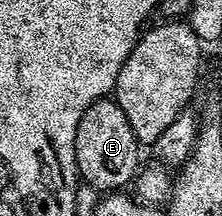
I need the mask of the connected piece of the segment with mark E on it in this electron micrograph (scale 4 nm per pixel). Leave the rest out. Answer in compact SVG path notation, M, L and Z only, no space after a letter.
M116 100L96 101L87 107L75 135L77 172L84 184L92 185L98 191L124 190L125 184L129 180L130 184L139 173L137 149L139 142L135 131L131 131L131 123L127 123L127 115L123 115L123 107L119 107Z

